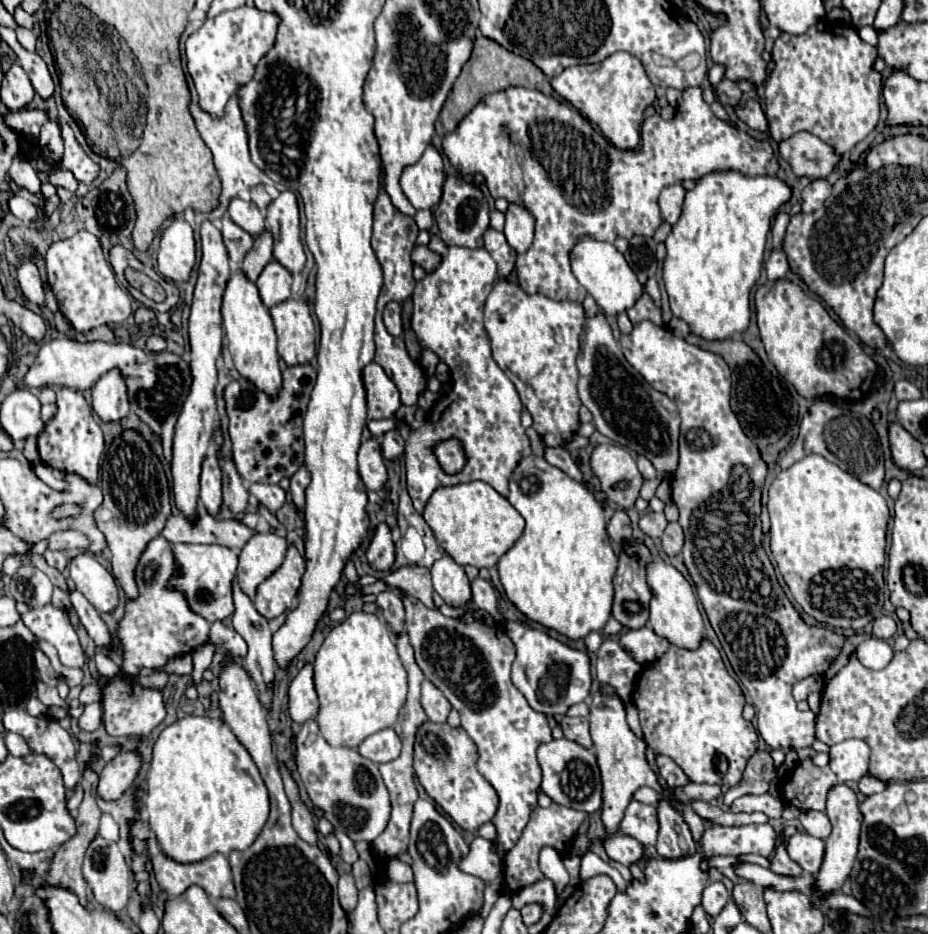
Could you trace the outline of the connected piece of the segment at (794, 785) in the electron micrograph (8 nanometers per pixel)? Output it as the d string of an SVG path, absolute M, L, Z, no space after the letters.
M805 758L801 760L793 770L791 774L781 782L781 794L783 794L783 800L799 810L825 810L825 798L827 798L827 792L831 786L835 786L839 780L837 776L833 774L833 770L829 766L825 768L819 768L811 762L811 758Z

